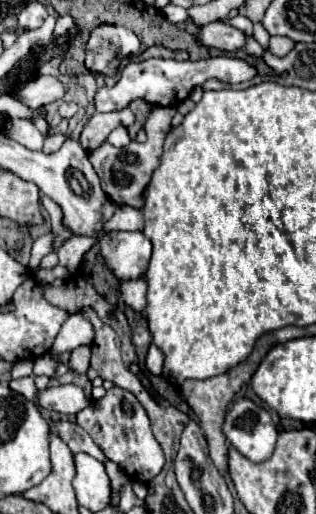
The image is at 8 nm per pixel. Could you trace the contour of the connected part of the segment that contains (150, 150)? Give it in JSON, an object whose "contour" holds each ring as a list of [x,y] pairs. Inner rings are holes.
{"contour":[[[154,108],[146,120],[146,134],[148,140],[144,144],[132,140],[128,146],[124,148],[114,148],[108,142],[102,142],[96,150],[88,152],[88,158],[94,166],[94,170],[98,172],[100,180],[102,180],[102,190],[106,192],[106,196],[118,204],[118,206],[132,206],[132,208],[142,208],[144,200],[142,200],[142,192],[148,186],[152,172],[158,168],[160,156],[162,156],[162,144],[164,138],[170,130],[170,120],[176,114],[176,108]]]}

